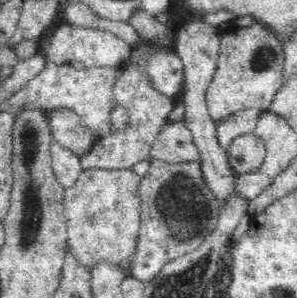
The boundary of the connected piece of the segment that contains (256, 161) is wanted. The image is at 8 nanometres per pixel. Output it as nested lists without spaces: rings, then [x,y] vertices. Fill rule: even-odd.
[[[254,131],[234,138],[226,153],[230,168],[236,175],[254,173],[260,170],[266,155],[266,144]]]

